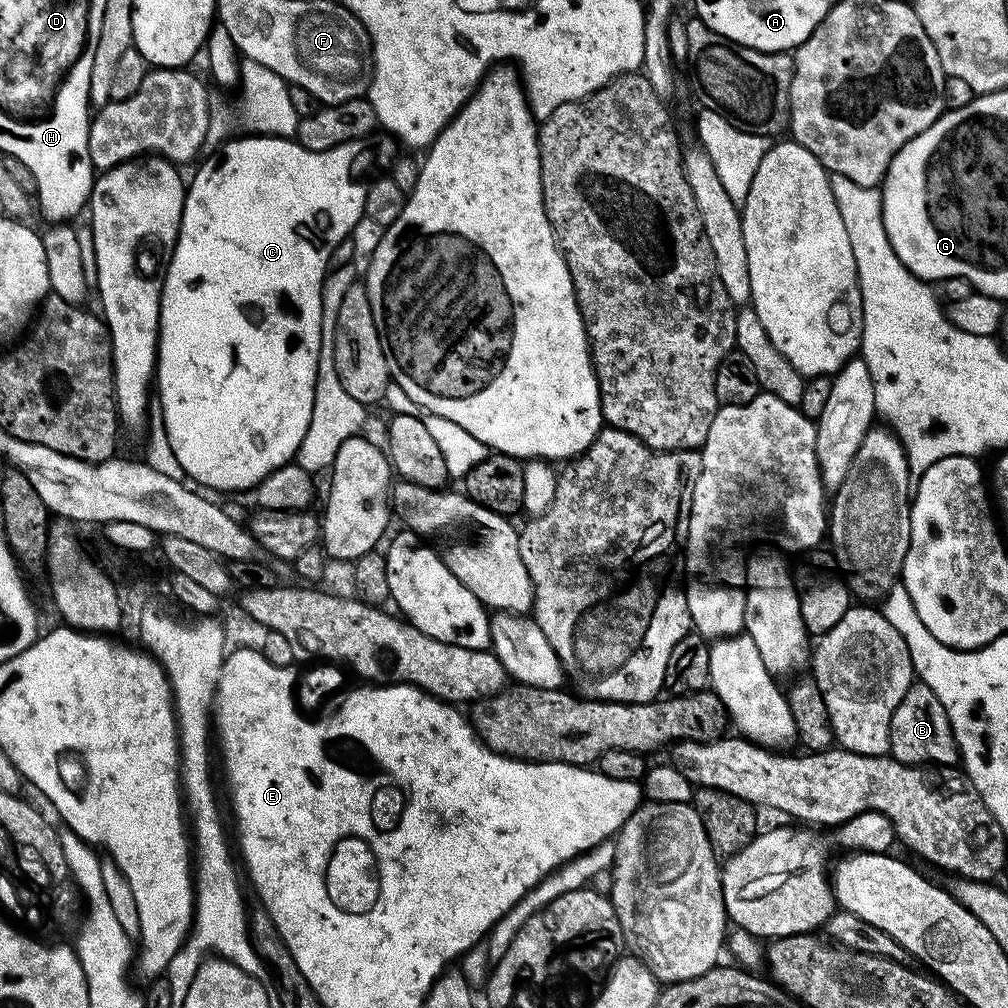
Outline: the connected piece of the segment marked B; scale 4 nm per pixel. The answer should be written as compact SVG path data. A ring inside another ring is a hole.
M919 682L909 686L892 716L889 753L904 765L924 766L931 762L936 766L952 766L957 763L958 749L948 721L948 711L942 706L938 694L930 690L930 686Z

